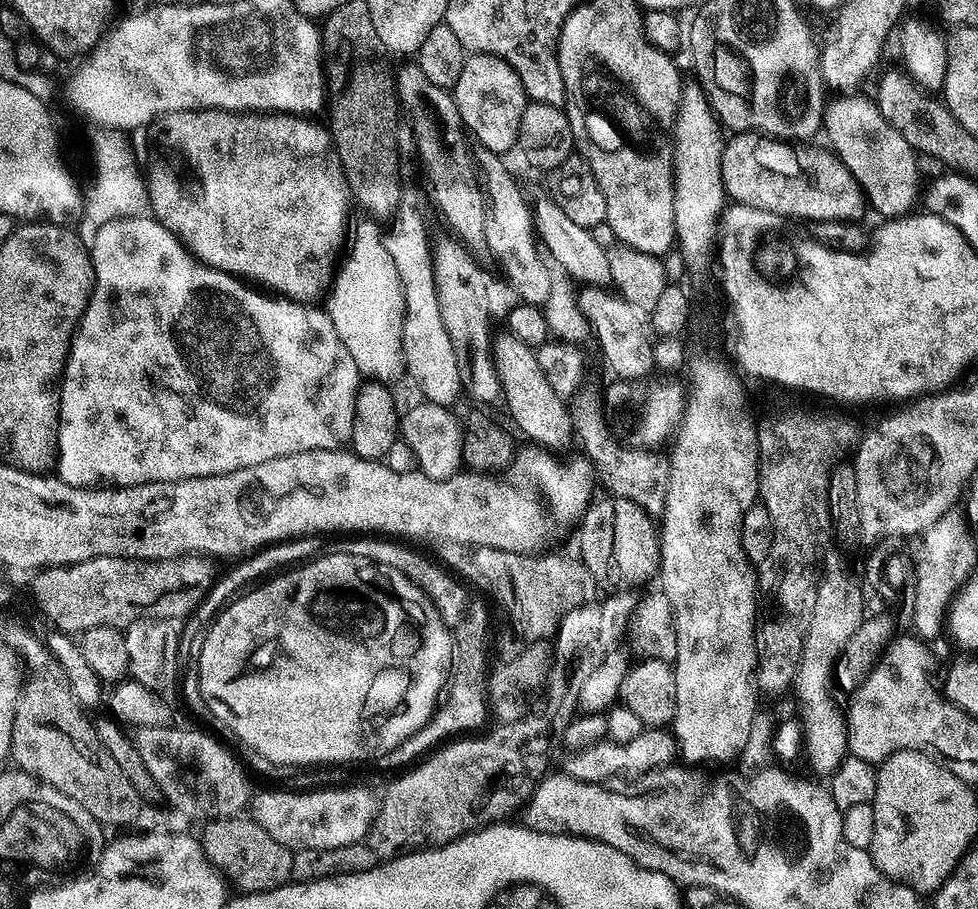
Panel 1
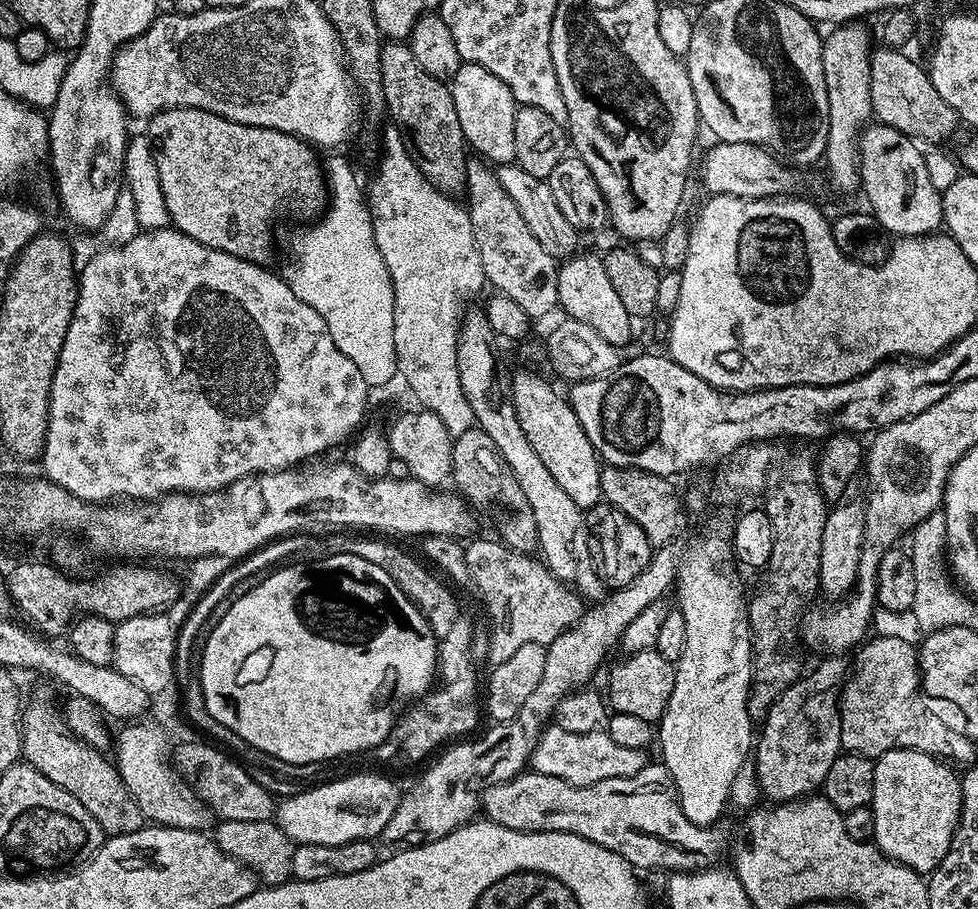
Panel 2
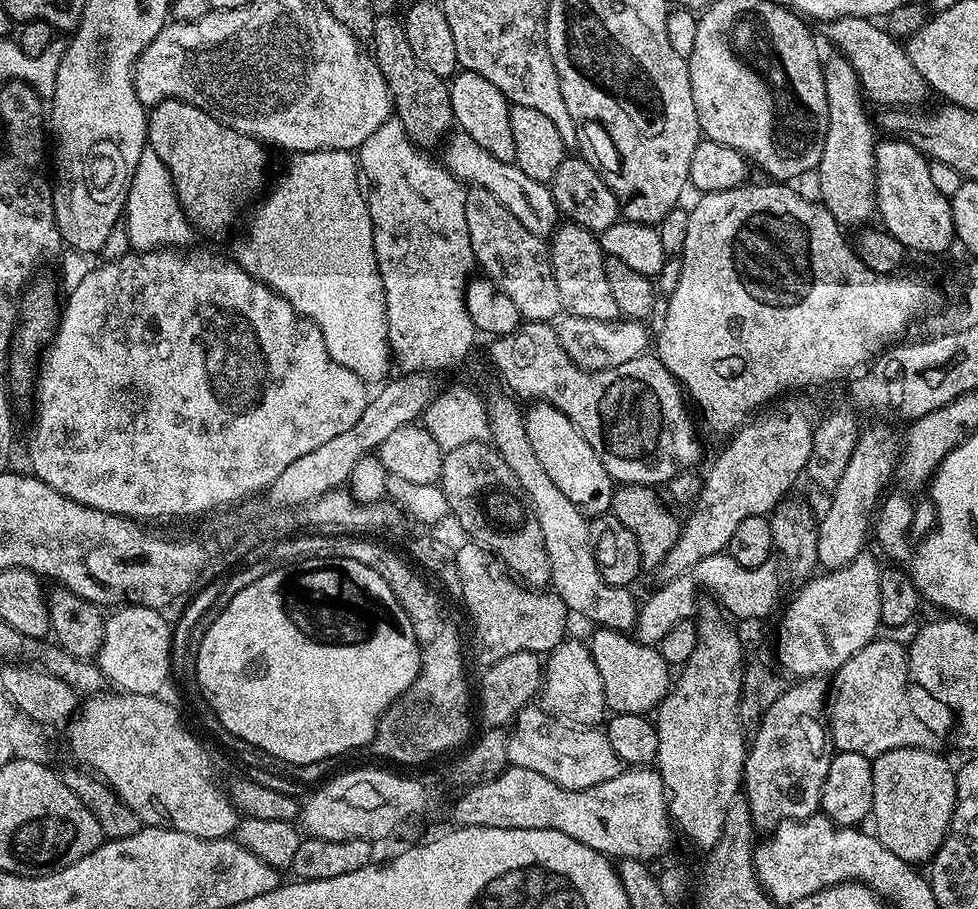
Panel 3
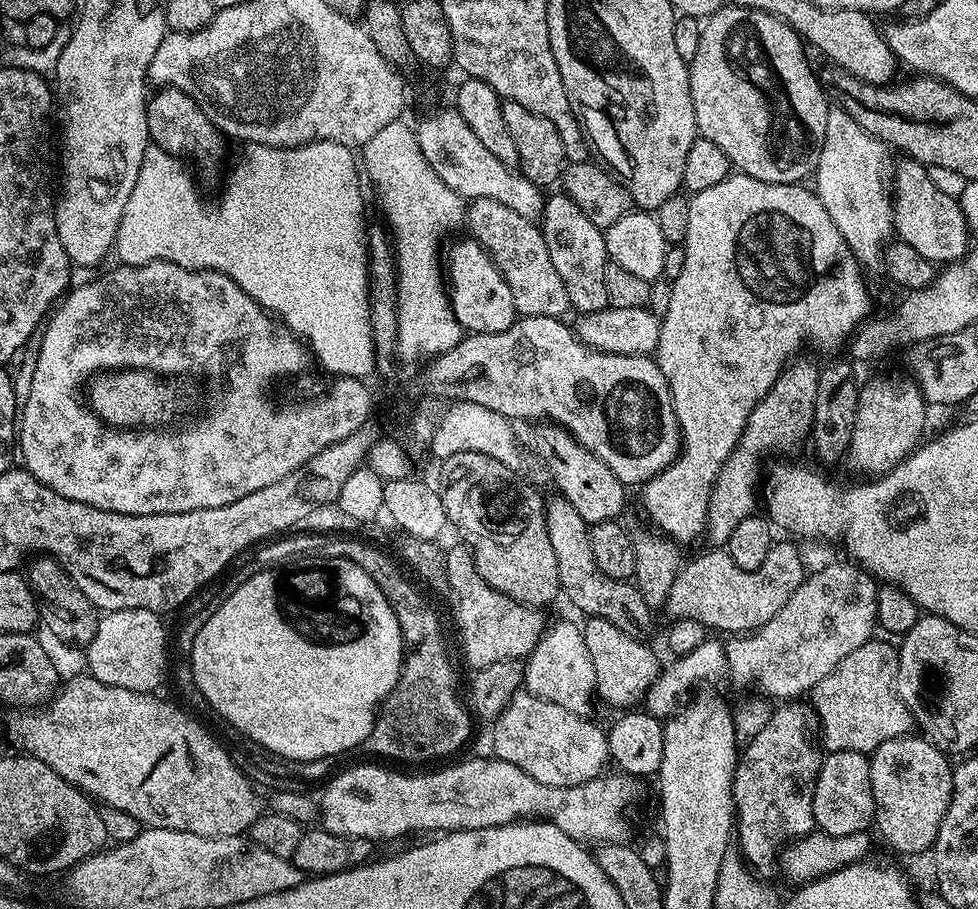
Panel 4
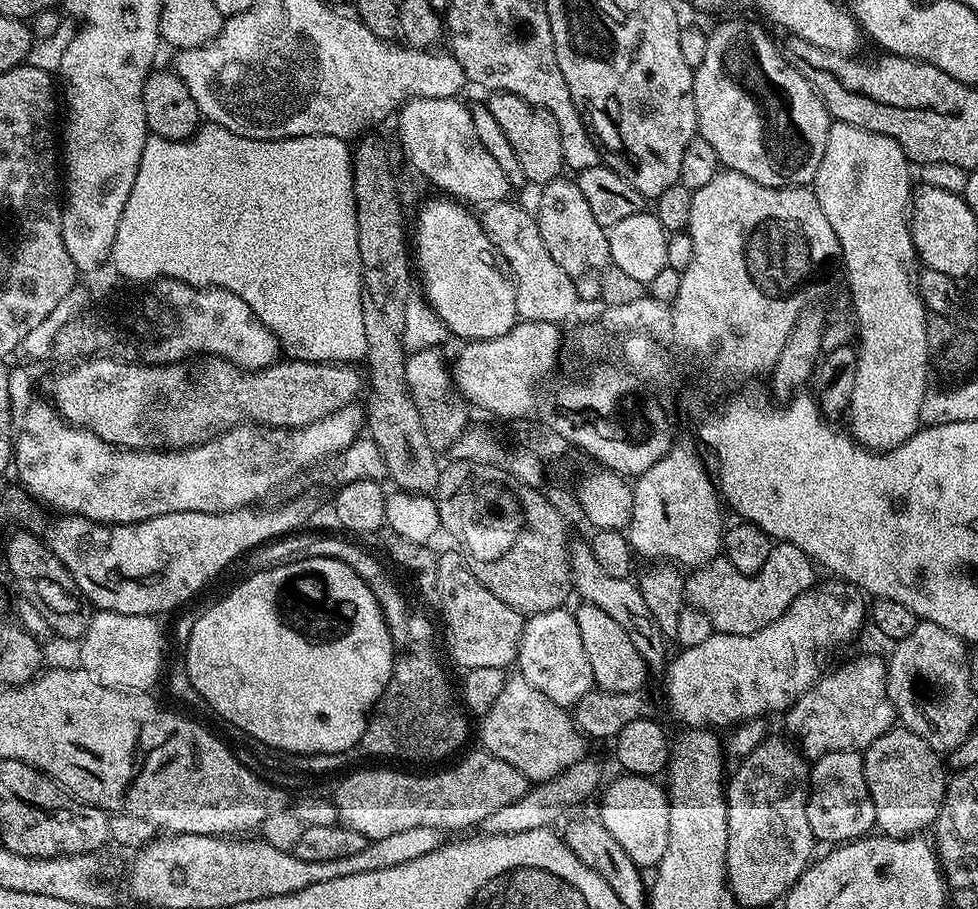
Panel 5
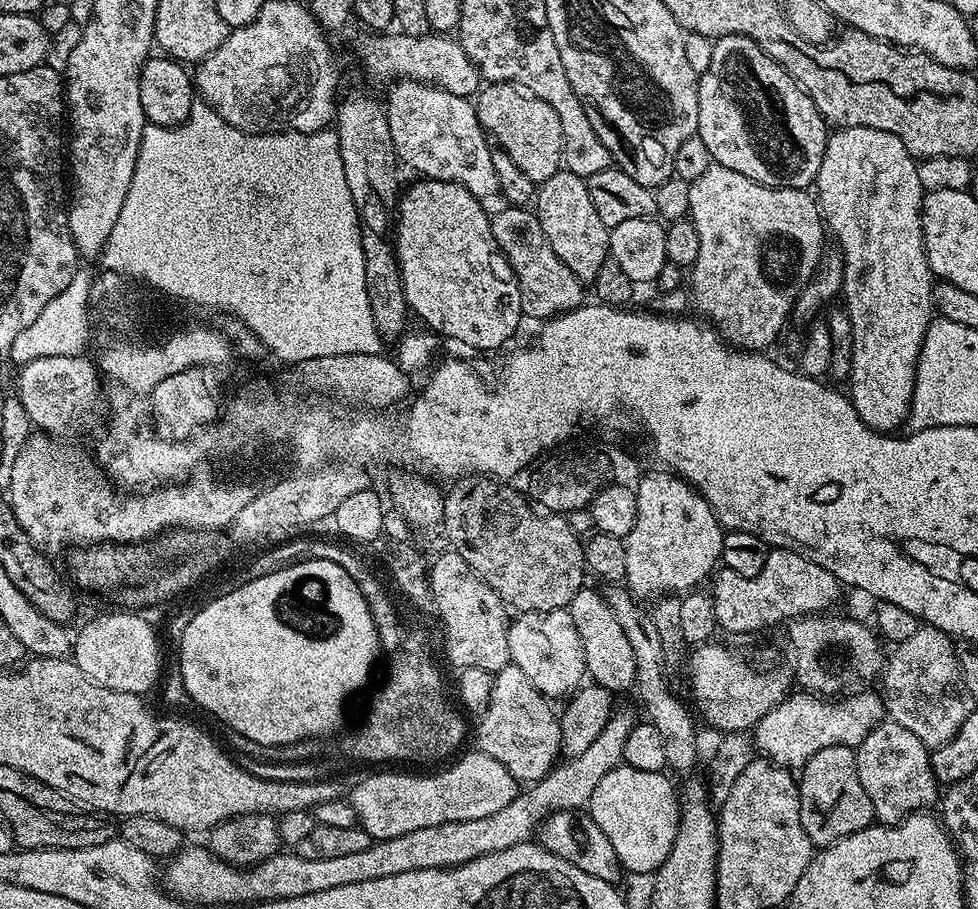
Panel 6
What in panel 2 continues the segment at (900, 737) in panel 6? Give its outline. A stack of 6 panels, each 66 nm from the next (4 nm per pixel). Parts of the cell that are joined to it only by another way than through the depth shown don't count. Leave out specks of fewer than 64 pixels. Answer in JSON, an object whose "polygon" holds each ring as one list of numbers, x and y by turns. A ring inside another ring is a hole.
{"polygon":[[913,748,883,752,872,769,871,839,891,860,897,860,921,874,932,873,942,858,946,858,960,821,961,777,955,776,945,761]]}

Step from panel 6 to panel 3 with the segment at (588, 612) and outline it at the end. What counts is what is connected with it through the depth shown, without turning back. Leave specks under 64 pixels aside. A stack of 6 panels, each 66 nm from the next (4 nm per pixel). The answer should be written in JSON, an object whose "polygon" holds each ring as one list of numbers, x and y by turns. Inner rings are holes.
{"polygon":[[597,627,590,641,594,665,602,676,605,690,605,706,612,714,638,714,648,716,655,713,668,696,674,683,670,665,665,662,659,647,643,644,635,635,616,632,613,628]]}

